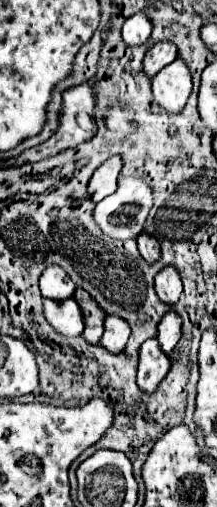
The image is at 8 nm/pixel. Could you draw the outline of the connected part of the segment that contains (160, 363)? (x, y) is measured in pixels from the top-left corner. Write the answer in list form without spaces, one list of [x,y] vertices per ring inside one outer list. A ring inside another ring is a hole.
[[[155,337],[147,339],[139,349],[139,371],[137,371],[137,385],[145,393],[153,393],[163,377],[171,369],[171,359],[165,355]]]

